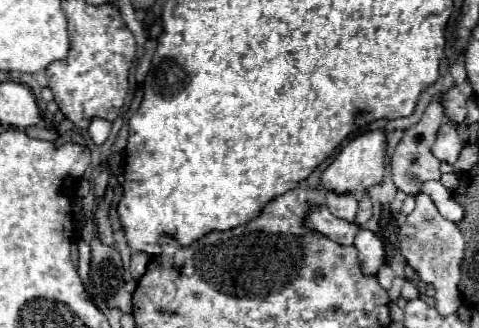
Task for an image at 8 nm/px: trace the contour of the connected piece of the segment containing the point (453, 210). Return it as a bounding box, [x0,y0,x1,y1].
[419,181,463,223]

